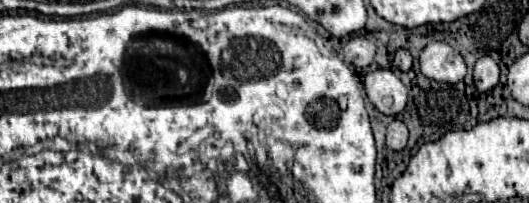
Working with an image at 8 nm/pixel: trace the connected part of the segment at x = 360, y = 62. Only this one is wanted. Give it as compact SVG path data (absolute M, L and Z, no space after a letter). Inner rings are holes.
M355 36L343 46L343 60L357 68L365 68L373 62L377 46L365 36Z

